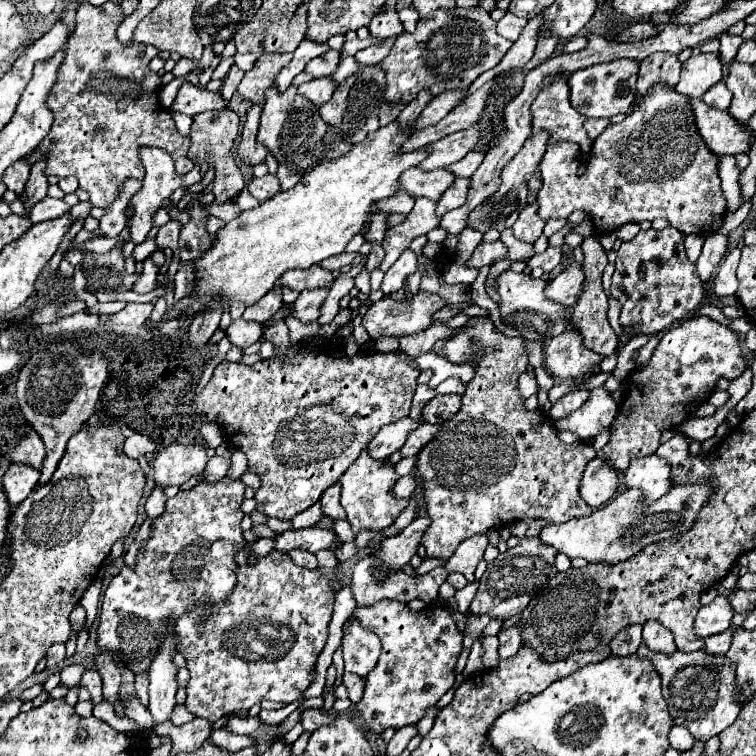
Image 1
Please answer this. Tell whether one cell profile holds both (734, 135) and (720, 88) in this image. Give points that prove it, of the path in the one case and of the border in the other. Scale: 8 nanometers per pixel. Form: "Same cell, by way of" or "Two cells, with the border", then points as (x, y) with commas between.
Two cells, with the border (701, 99), (712, 108), (717, 108), (721, 111), (728, 111)

